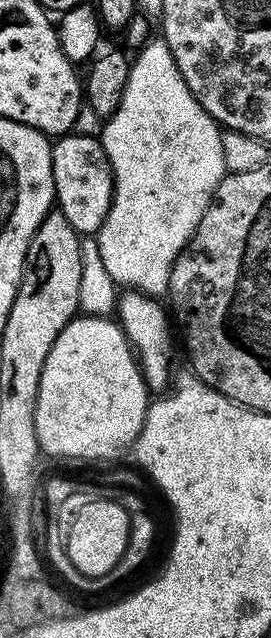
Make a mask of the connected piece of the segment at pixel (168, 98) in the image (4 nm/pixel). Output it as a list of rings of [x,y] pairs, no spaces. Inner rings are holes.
[[[162,39],[149,40],[133,58],[130,77],[119,108],[103,124],[100,140],[111,163],[113,196],[106,221],[96,235],[99,253],[117,286],[153,297],[163,296],[170,269],[184,250],[227,174],[222,131],[186,86],[169,47]]]

